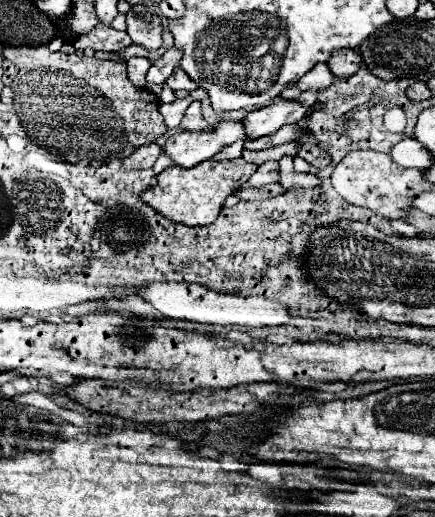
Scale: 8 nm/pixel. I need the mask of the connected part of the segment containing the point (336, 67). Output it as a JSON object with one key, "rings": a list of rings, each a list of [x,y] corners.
{"rings":[[[335,50],[329,60],[327,60],[327,66],[329,70],[333,72],[333,76],[337,78],[347,78],[347,76],[353,76],[353,72],[359,70],[361,66],[361,60],[359,60],[359,54],[355,50]]]}

